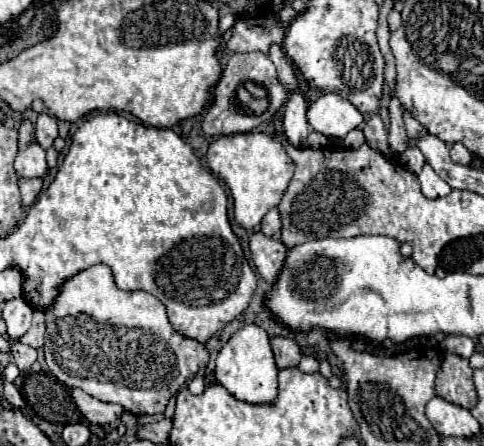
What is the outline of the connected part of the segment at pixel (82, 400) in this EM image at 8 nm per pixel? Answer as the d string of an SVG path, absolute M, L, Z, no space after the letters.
M73 389L73 401L77 403L79 411L87 417L89 423L97 423L97 425L109 425L113 421L117 421L123 415L123 407L121 405L113 405L113 403L103 403L91 395L87 395L83 389Z

